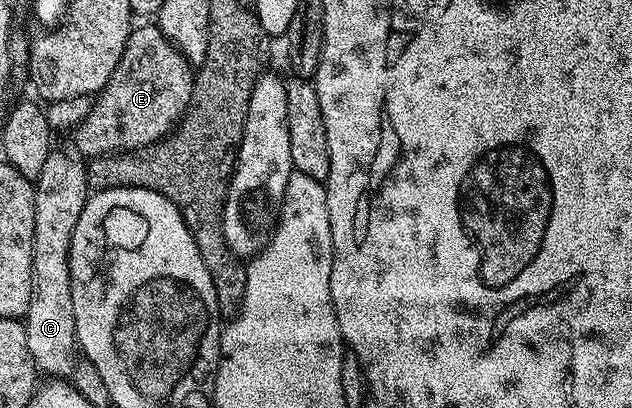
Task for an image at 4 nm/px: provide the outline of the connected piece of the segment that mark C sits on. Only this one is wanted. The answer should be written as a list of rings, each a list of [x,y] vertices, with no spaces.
[[[58,150],[51,151],[34,184],[36,230],[32,250],[32,298],[28,302],[24,323],[28,354],[32,354],[35,369],[39,373],[47,372],[50,378],[73,377],[78,342],[76,314],[72,314],[70,243],[76,222],[80,222],[80,210],[84,210],[86,205],[88,189],[83,161],[70,156]]]

